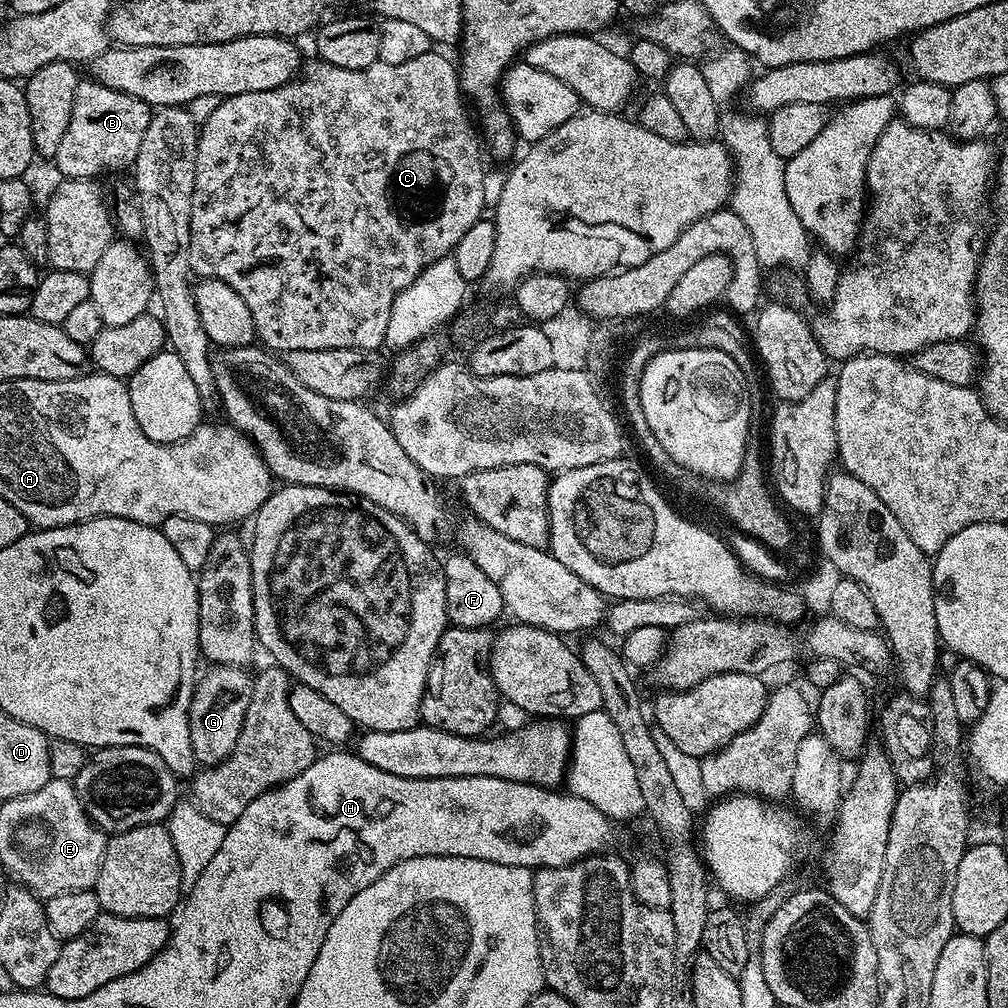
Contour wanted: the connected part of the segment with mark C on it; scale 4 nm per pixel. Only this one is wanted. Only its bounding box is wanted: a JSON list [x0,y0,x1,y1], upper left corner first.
[190,50,486,354]

